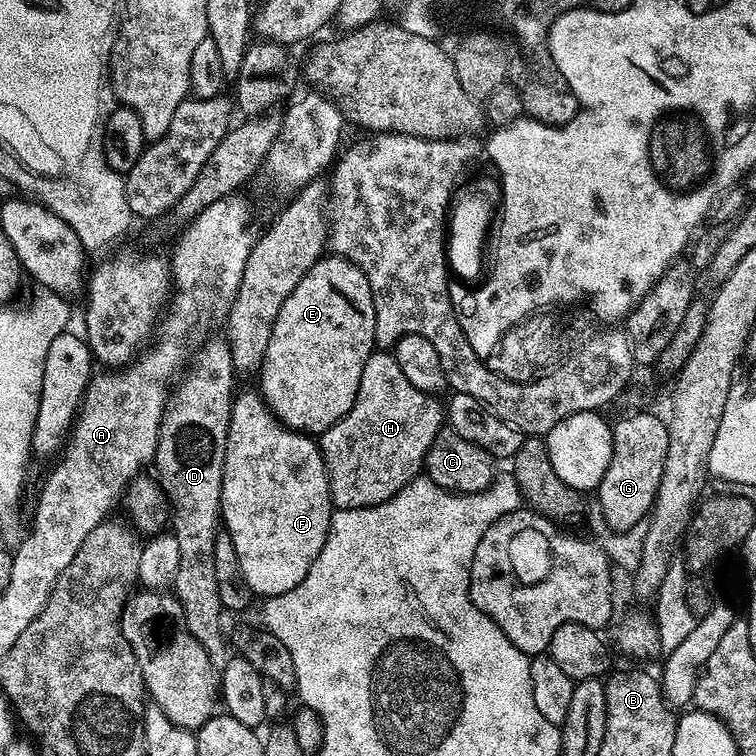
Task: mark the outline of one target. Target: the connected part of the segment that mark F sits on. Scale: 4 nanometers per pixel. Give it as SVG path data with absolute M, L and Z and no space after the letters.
M259 391L244 392L241 396L239 393L232 402L230 430L226 438L220 515L223 529L233 536L242 578L249 589L255 595L257 592L260 598L281 596L286 590L294 590L294 586L306 578L310 566L314 566L314 558L322 554L333 511L328 471L319 443L311 435L285 428L264 403Z

